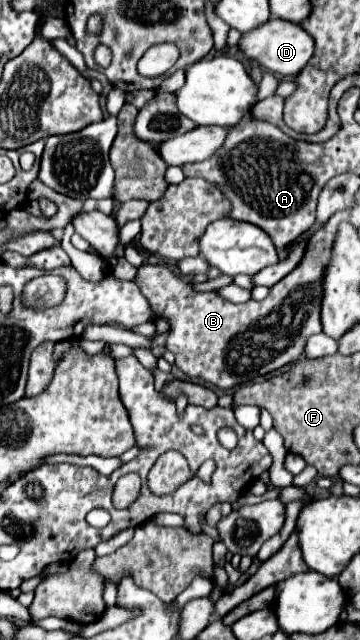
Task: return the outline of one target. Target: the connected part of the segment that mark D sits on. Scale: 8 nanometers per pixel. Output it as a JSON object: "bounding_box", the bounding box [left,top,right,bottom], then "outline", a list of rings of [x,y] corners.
{"bounding_box":[239,18,315,76],"outline":[[[271,18],[267,24],[261,24],[253,32],[243,34],[243,38],[239,40],[239,48],[247,58],[255,58],[261,68],[271,70],[273,74],[297,76],[297,72],[301,72],[305,68],[305,64],[311,60],[313,50],[315,50],[315,42],[301,28],[301,24],[281,20],[281,18]]]}

